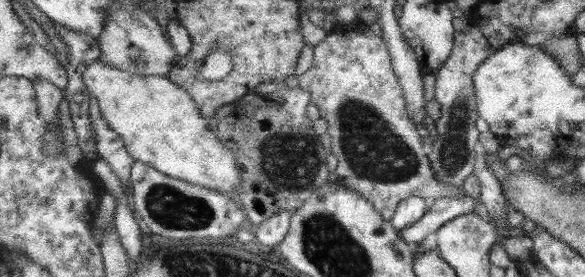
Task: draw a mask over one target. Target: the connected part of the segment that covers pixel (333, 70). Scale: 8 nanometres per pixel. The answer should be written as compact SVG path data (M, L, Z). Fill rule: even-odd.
M358 20L347 25L337 22L314 47L312 67L298 76L298 83L303 90L309 92L313 104L319 108L321 118L328 124L326 136L338 160L334 171L335 178L367 198L382 220L390 221L398 202L407 197L419 196L431 202L436 198L459 198L465 195L460 187L434 178L429 161L421 152L421 142L415 132L415 124L407 118L407 106L403 106L402 87L394 74L389 48L365 23Z

